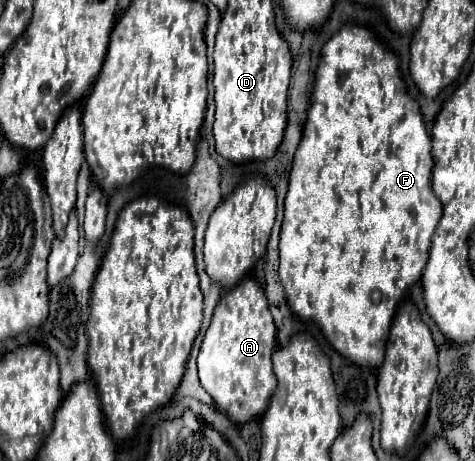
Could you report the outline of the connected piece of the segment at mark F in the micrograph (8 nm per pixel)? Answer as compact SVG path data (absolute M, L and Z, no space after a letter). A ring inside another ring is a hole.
M344 25L324 45L314 73L312 103L290 171L278 273L290 309L316 321L330 345L356 365L382 365L396 307L426 267L430 239L442 217L442 205L430 187L432 169L430 135L400 77L398 57L388 53L370 29ZM374 289L382 293L380 305L370 301Z

